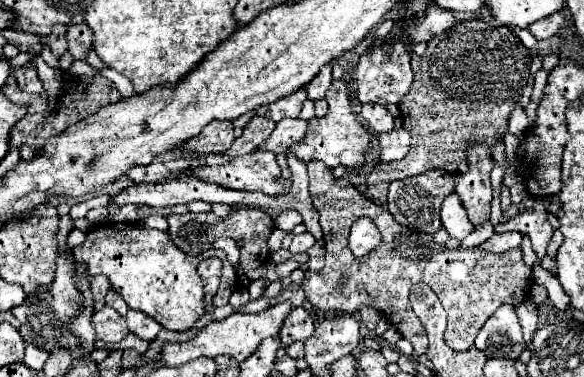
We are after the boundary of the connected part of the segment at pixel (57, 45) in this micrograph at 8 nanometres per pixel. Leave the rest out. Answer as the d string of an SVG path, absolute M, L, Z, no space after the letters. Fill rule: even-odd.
M56 23L56 27L52 27L52 35L48 35L48 37L44 39L44 43L52 49L52 53L54 53L56 57L60 57L60 55L68 49L68 43L66 43L64 33L66 33L66 25Z

